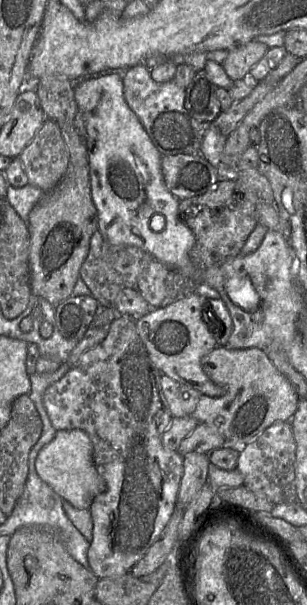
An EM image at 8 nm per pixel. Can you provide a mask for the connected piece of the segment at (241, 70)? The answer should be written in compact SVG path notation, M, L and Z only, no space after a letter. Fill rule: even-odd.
M257 40L229 51L222 66L232 81L247 78L250 70L261 60L269 47Z

